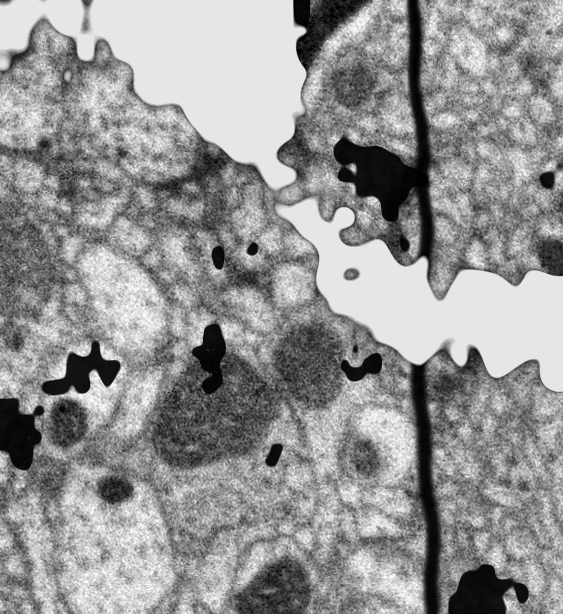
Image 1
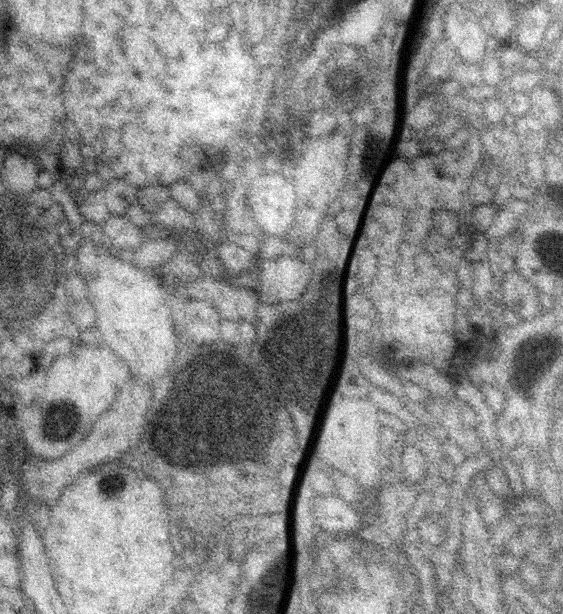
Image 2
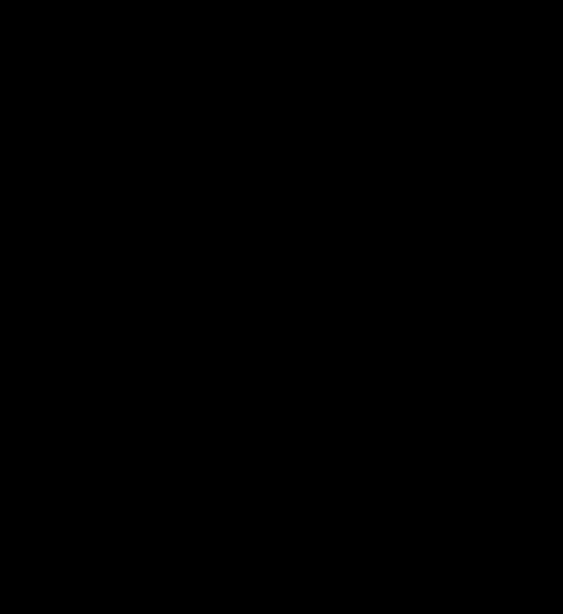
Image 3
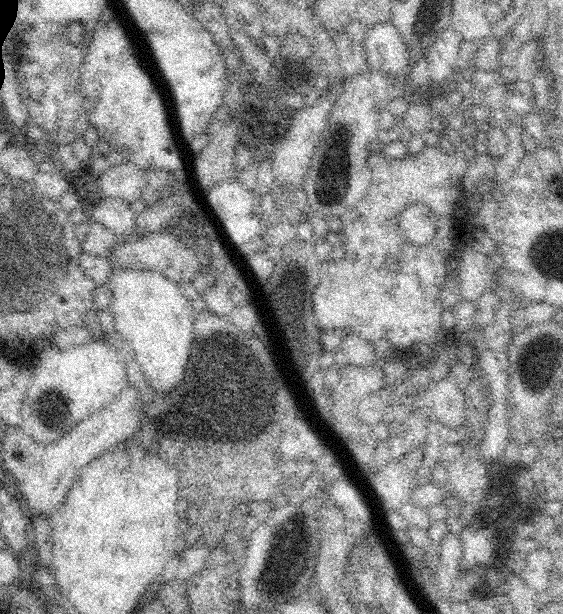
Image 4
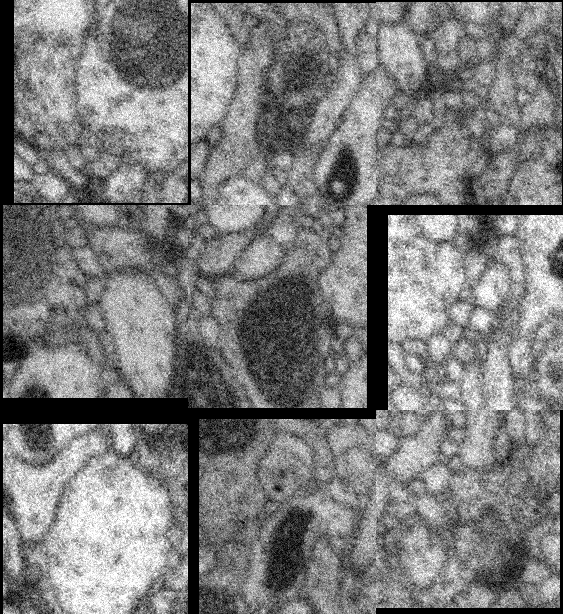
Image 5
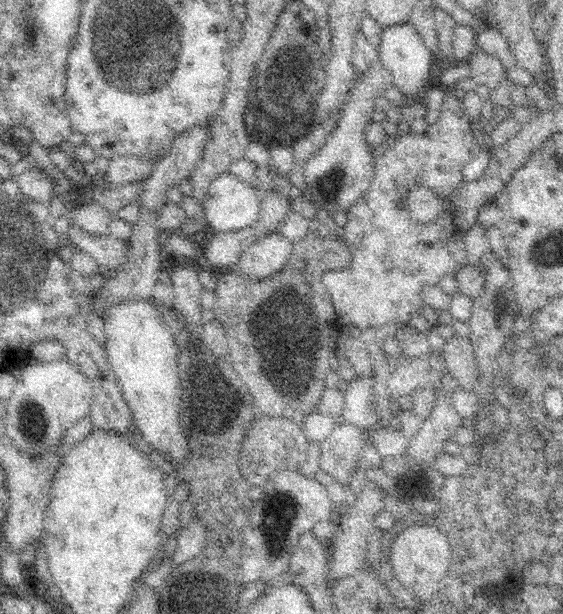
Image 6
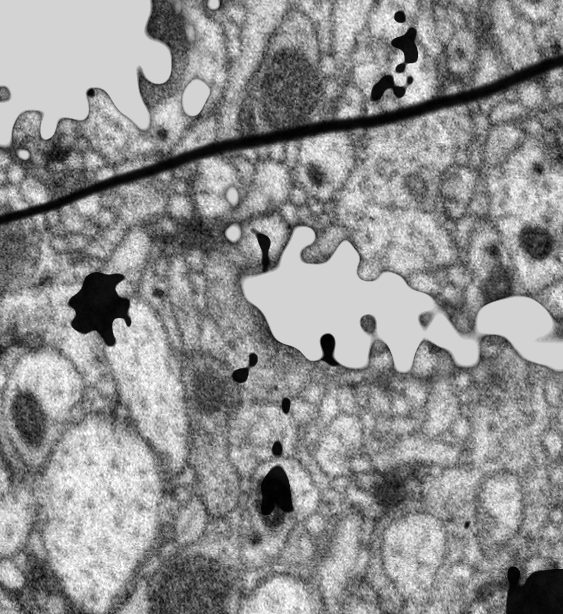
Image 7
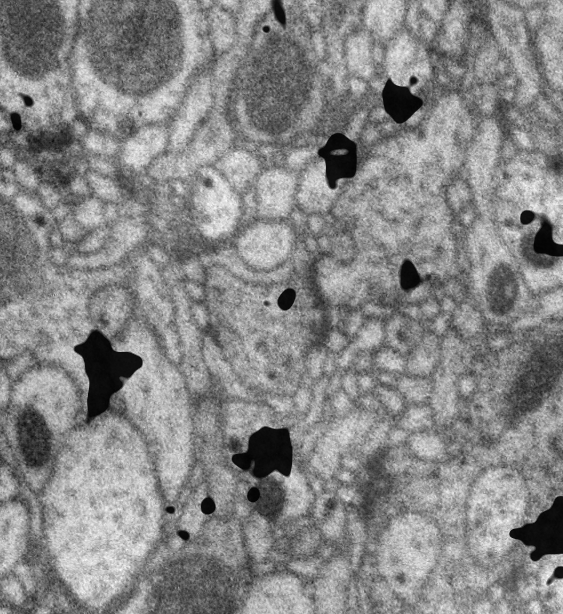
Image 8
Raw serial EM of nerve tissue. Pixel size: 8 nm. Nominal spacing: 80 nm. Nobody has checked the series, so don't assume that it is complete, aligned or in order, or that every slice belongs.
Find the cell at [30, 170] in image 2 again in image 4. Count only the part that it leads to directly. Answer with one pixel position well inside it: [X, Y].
[15, 162]

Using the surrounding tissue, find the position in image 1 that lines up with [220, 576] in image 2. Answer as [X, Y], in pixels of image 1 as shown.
[219, 574]

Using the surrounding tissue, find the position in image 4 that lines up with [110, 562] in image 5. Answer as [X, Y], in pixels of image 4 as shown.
[116, 543]

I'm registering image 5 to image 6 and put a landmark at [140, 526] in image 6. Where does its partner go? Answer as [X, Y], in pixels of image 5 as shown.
[143, 540]

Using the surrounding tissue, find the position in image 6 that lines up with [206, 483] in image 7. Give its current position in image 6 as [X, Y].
[208, 490]

